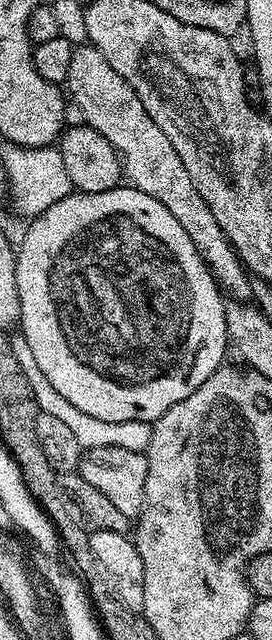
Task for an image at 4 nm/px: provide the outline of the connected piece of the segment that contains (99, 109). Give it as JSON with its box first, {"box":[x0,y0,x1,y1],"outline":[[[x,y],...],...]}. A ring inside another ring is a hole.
{"box":[64,44,251,300],"outline":[[[78,44],[72,52],[72,62],[68,64],[68,76],[64,83],[65,89],[70,89],[69,97],[84,112],[86,125],[90,126],[117,152],[118,159],[122,161],[122,172],[125,181],[134,189],[152,196],[152,200],[160,200],[184,232],[188,232],[188,240],[196,244],[200,256],[210,267],[214,281],[223,291],[230,290],[229,297],[234,300],[246,300],[251,297],[251,275],[238,259],[234,247],[228,236],[216,224],[216,216],[212,216],[212,208],[204,204],[200,192],[196,192],[196,184],[192,184],[192,176],[184,168],[180,156],[176,156],[176,148],[172,148],[172,140],[160,132],[156,120],[144,112],[144,104],[140,104],[140,96],[132,92],[132,88],[104,60],[98,49],[89,44]]]}

